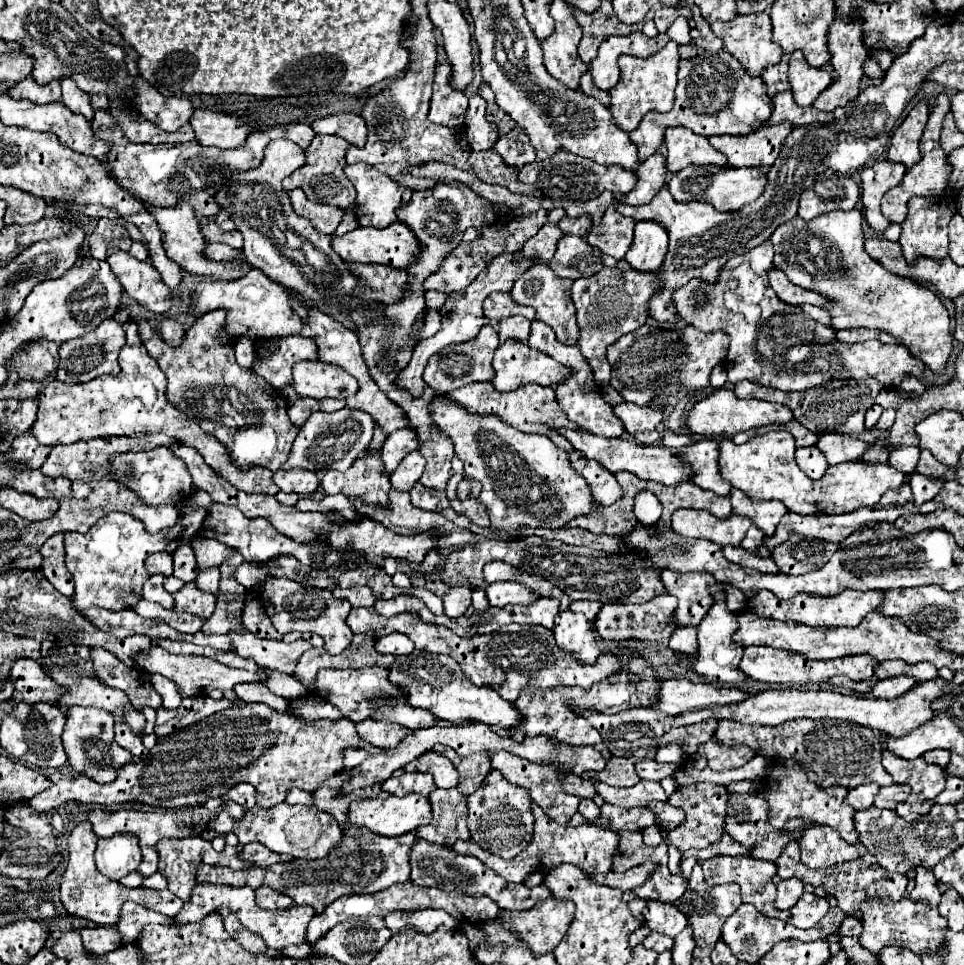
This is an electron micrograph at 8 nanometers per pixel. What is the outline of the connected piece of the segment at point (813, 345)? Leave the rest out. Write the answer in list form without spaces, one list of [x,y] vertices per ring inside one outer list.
[[[766,239],[756,249],[730,259],[724,271],[720,271],[716,285],[692,281],[674,295],[678,315],[686,323],[700,331],[724,329],[730,335],[730,351],[726,357],[730,383],[748,379],[780,391],[804,391],[832,379],[874,377],[886,389],[896,389],[908,373],[924,383],[924,363],[912,359],[906,347],[884,345],[878,339],[854,345],[836,343],[834,329],[816,323],[800,307],[784,305],[768,285],[768,271],[774,267],[772,257],[774,247]]]

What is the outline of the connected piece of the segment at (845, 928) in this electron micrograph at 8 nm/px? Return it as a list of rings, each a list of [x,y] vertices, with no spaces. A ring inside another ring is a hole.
[[[846,917],[838,929],[840,935],[850,935],[850,937],[858,937],[862,933],[862,923],[858,919],[852,919],[852,917]]]

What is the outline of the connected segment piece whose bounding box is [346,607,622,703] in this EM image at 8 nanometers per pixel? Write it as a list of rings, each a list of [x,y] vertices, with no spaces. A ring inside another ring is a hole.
[[[364,607],[352,609],[346,623],[354,633],[372,635],[374,639],[380,639],[380,637],[390,635],[394,631],[404,633],[416,645],[416,649],[436,653],[436,655],[438,653],[450,655],[452,659],[456,659],[460,663],[462,671],[476,685],[492,687],[494,691],[498,691],[498,695],[502,699],[506,699],[510,703],[516,701],[518,695],[528,689],[556,689],[560,685],[588,689],[594,683],[602,681],[604,677],[614,675],[622,667],[620,661],[610,653],[602,653],[600,659],[596,661],[596,665],[592,665],[592,667],[580,667],[576,663],[576,659],[572,659],[572,655],[564,655],[564,651],[560,651],[560,647],[556,647],[552,631],[548,631],[544,627],[518,627],[518,631],[514,631],[512,625],[508,625],[506,631],[466,639],[466,637],[458,637],[448,627],[426,623],[420,615],[414,615],[414,613],[398,613],[394,617],[384,617],[384,615],[378,615],[374,609],[368,611]]]

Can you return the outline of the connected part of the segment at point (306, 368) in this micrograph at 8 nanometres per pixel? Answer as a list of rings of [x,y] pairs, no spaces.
[[[300,361],[294,365],[292,387],[300,397],[346,399],[356,395],[358,383],[342,367],[322,361]]]

